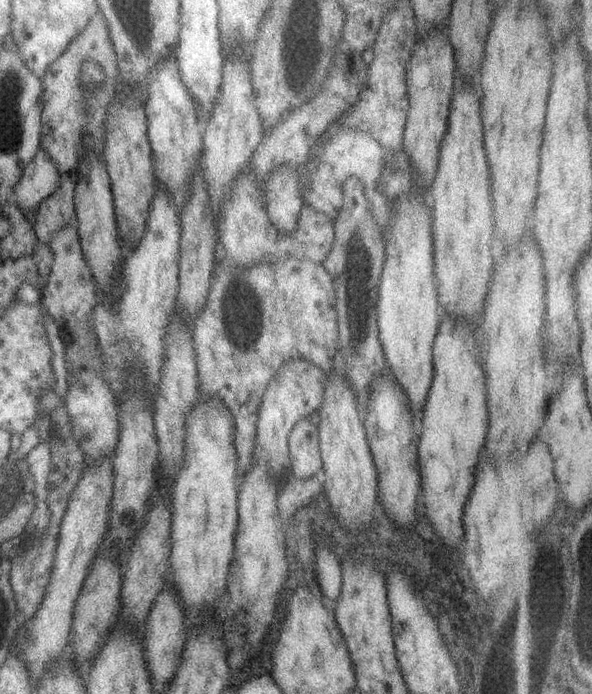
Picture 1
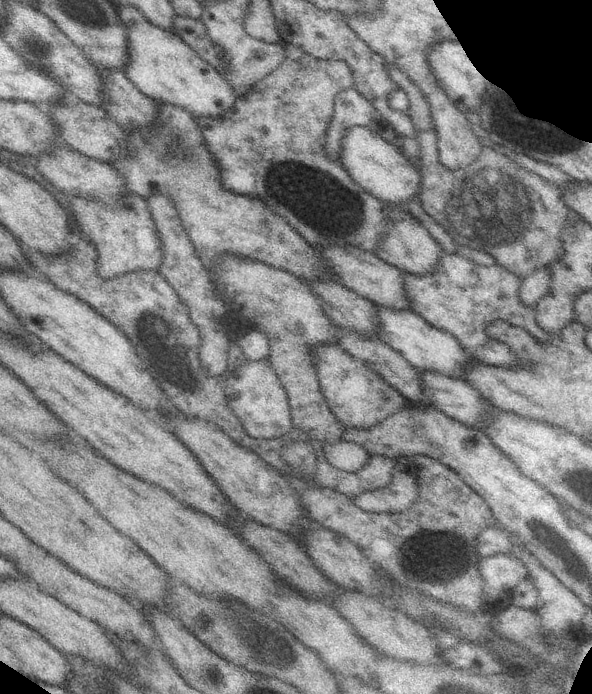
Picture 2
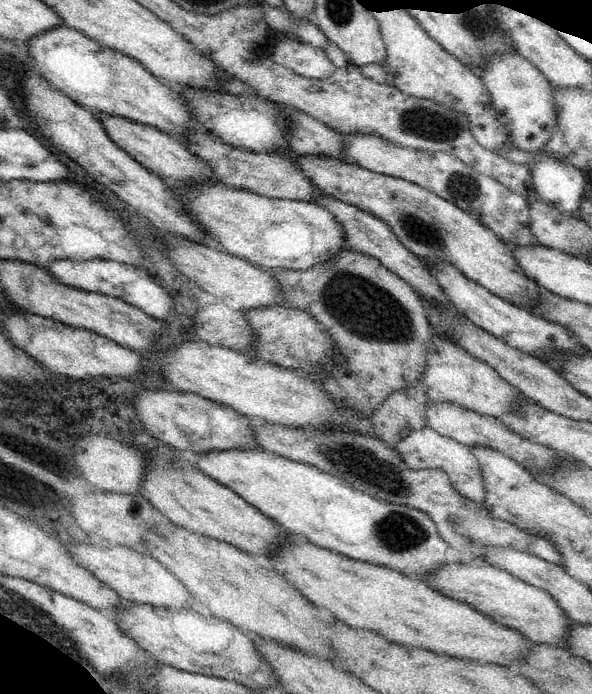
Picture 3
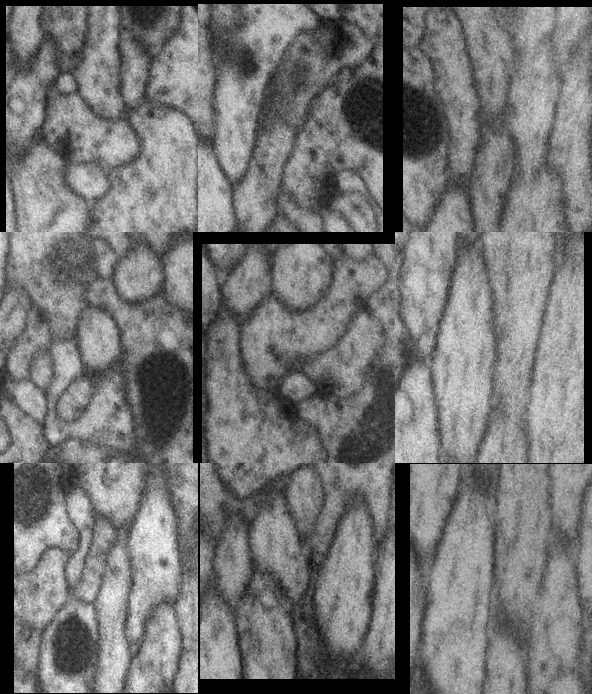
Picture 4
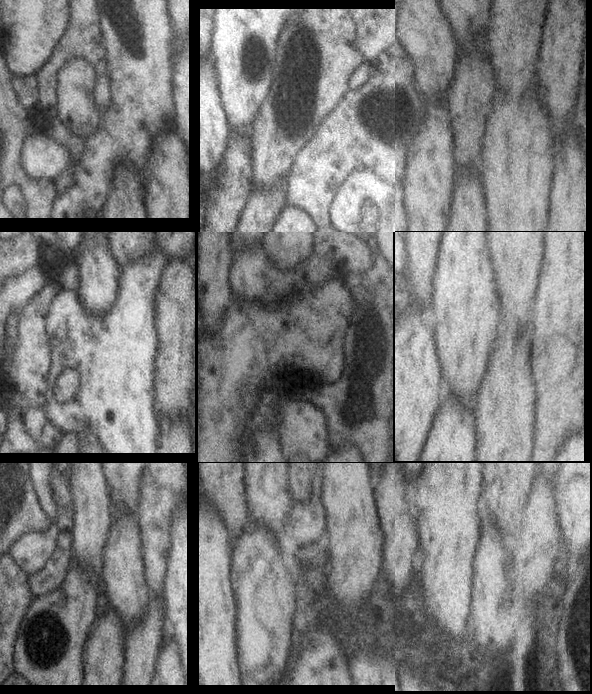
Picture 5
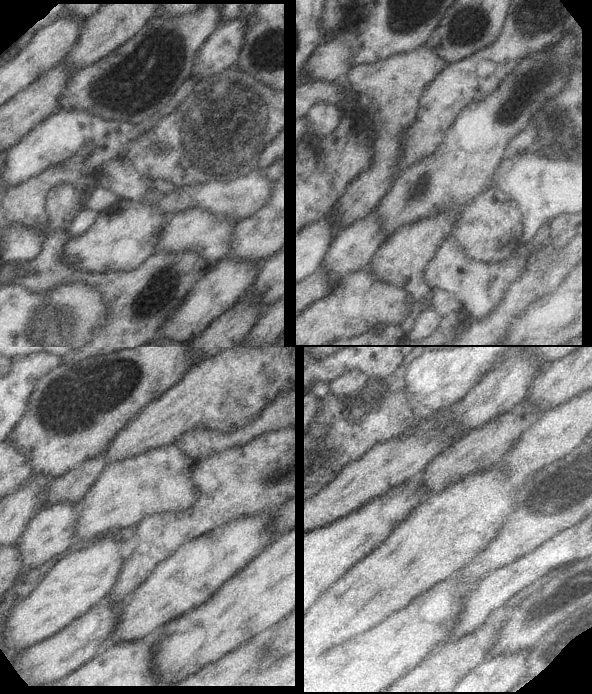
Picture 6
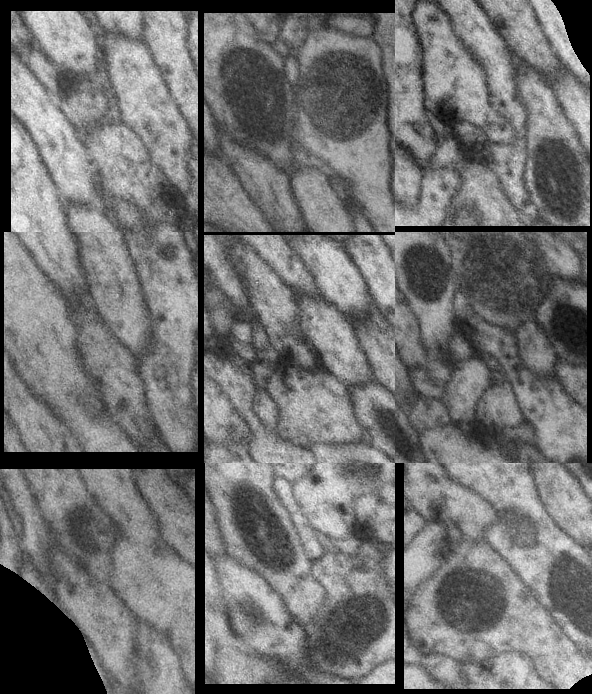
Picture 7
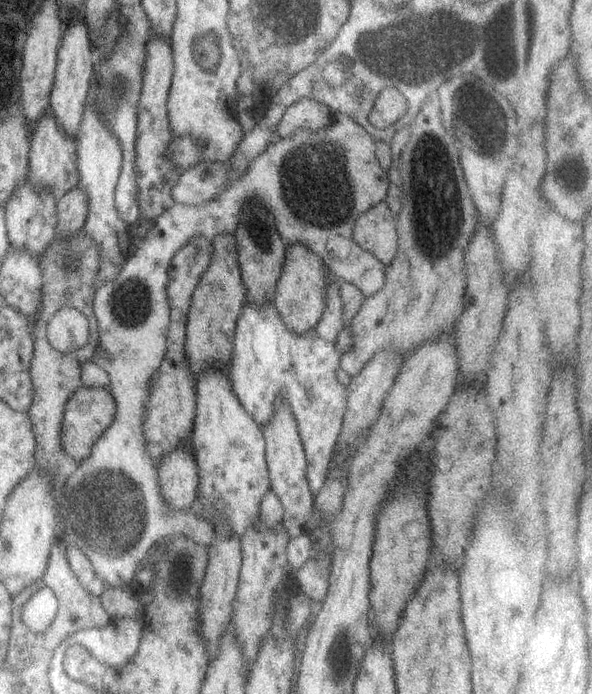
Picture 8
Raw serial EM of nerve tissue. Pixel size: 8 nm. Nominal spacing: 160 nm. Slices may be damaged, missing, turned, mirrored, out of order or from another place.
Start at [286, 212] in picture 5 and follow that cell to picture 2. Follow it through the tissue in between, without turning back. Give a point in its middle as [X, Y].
[357, 395]

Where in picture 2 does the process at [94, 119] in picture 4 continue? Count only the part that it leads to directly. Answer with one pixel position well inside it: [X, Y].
[591, 259]

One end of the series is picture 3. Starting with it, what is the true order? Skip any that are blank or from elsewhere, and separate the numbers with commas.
3, 1, 5, 4, 2, 6, 7, 8

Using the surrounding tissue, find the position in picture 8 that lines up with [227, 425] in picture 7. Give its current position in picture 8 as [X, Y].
[401, 303]

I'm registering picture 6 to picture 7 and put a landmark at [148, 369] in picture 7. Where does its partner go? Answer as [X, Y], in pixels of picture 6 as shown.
[397, 464]

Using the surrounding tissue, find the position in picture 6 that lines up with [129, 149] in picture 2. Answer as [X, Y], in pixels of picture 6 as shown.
[83, 446]

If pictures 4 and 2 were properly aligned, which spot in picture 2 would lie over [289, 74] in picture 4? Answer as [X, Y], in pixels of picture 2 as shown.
[525, 503]

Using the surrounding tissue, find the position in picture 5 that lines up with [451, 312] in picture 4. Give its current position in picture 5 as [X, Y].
[451, 310]

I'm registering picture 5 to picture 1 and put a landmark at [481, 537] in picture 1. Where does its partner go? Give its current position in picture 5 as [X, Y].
[476, 534]

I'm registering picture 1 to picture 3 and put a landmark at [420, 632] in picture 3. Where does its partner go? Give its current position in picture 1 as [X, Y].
[481, 95]

